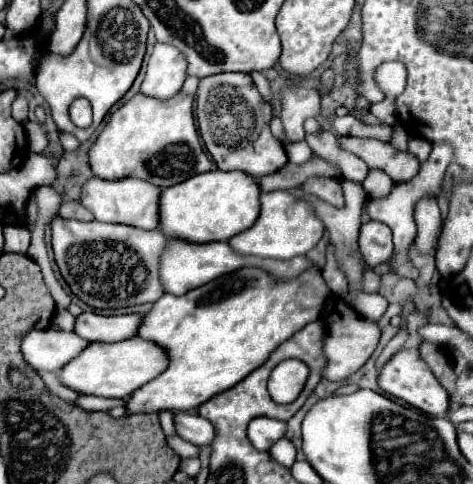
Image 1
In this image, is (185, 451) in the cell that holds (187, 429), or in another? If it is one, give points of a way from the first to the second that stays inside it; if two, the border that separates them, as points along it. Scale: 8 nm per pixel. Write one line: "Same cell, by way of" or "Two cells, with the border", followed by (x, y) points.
Two cells, with the border (177, 436), (180, 436), (181, 438), (183, 438), (183, 440), (186, 440), (188, 443), (200, 447)

